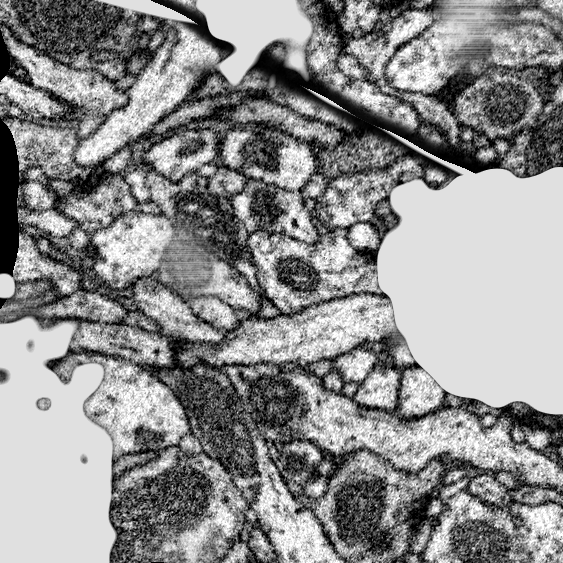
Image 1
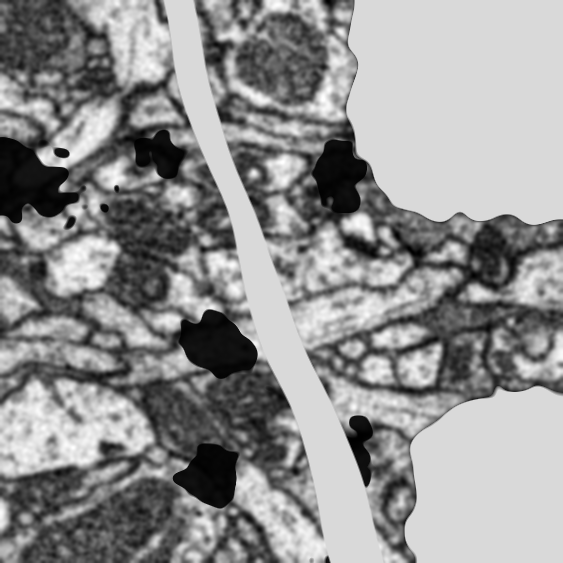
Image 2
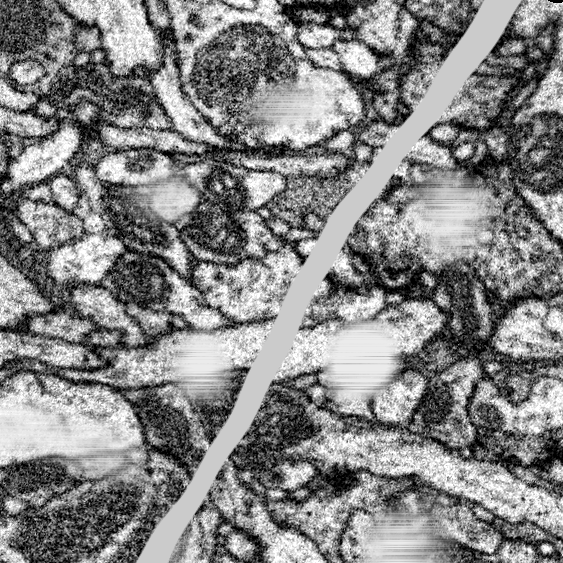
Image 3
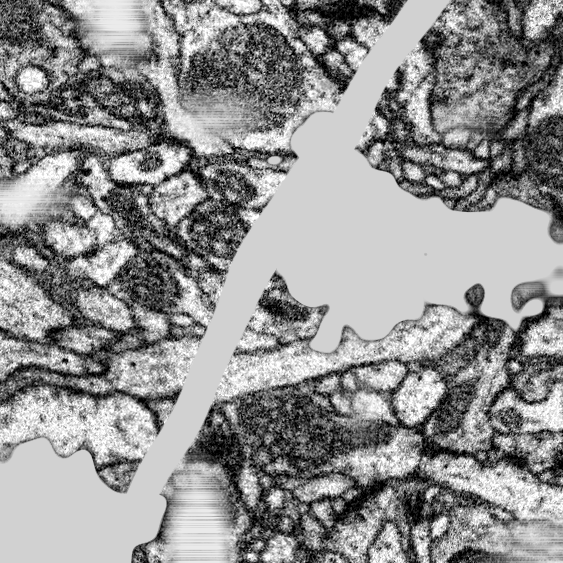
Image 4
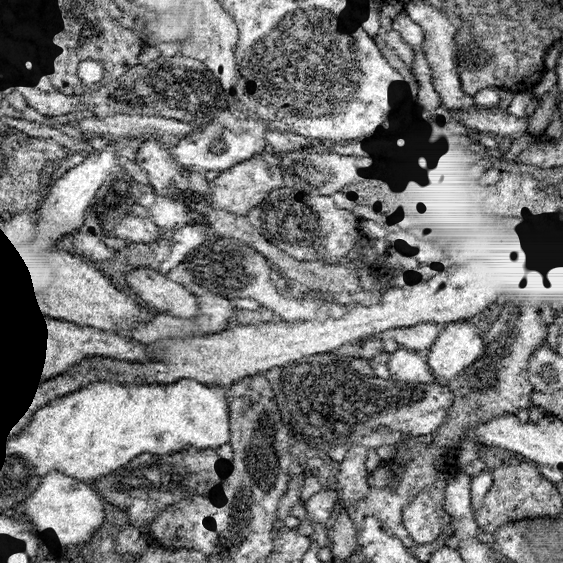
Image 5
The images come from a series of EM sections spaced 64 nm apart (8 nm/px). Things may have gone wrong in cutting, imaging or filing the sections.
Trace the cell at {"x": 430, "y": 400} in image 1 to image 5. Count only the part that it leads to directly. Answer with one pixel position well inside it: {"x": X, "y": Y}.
{"x": 459, "y": 346}

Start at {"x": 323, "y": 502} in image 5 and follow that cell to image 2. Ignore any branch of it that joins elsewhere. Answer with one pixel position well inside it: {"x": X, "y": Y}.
{"x": 251, "y": 535}

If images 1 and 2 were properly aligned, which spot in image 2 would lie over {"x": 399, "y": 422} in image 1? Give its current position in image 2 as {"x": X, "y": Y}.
{"x": 403, "y": 399}

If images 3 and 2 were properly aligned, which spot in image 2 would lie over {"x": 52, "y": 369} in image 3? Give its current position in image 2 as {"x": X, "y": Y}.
{"x": 65, "y": 374}

